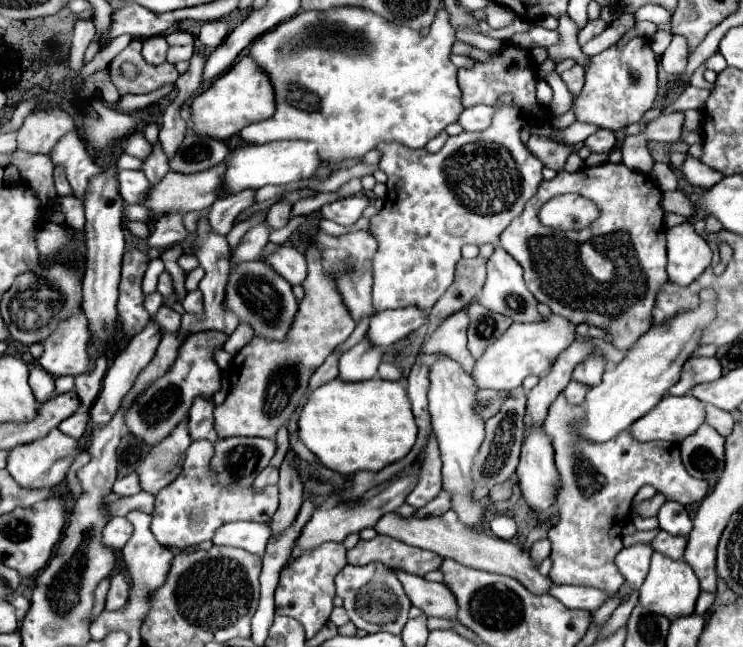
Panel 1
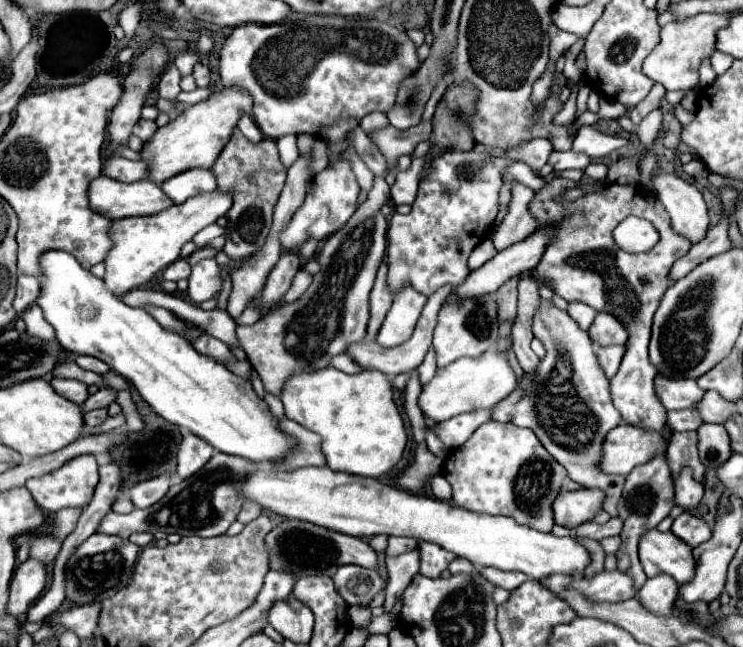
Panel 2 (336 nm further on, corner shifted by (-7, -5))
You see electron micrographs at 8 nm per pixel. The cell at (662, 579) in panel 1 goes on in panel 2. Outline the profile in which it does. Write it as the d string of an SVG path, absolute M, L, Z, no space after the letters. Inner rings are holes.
M651 529L649 533L643 533L639 541L639 561L647 577L669 573L679 585L689 581L695 573L691 547L671 531L661 533Z

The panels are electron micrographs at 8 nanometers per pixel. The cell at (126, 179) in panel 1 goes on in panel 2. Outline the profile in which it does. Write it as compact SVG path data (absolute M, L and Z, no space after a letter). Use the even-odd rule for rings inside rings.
M111 155L105 161L103 175L121 183L133 183L133 181L141 181L147 175L147 165L143 161L129 161L119 155Z

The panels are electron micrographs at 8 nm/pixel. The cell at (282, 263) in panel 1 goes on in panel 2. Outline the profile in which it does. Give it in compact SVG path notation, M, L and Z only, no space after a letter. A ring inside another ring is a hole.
M237 127L229 143L223 147L219 157L215 159L211 171L217 179L217 189L233 197L233 207L225 215L227 217L227 227L225 227L227 243L223 251L229 255L229 259L241 261L261 249L265 235L271 229L273 205L277 203L277 197L281 195L287 171L279 159L279 151L273 139L251 143Z

